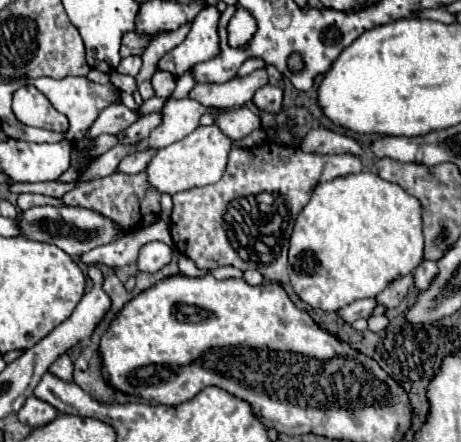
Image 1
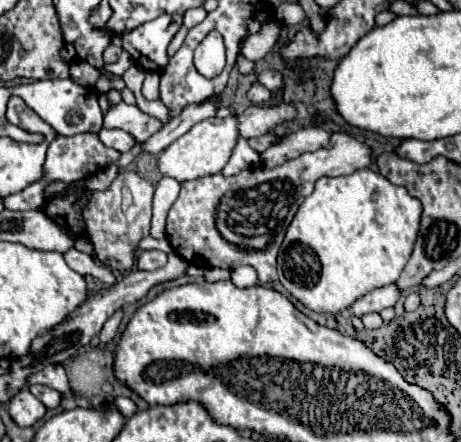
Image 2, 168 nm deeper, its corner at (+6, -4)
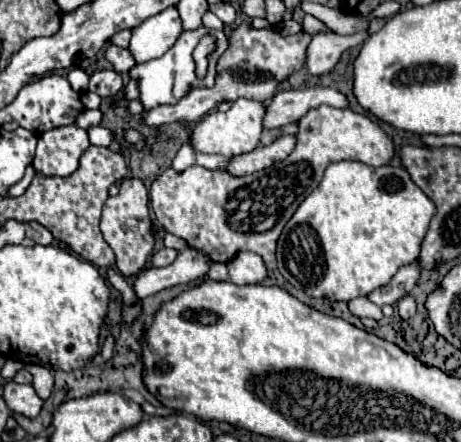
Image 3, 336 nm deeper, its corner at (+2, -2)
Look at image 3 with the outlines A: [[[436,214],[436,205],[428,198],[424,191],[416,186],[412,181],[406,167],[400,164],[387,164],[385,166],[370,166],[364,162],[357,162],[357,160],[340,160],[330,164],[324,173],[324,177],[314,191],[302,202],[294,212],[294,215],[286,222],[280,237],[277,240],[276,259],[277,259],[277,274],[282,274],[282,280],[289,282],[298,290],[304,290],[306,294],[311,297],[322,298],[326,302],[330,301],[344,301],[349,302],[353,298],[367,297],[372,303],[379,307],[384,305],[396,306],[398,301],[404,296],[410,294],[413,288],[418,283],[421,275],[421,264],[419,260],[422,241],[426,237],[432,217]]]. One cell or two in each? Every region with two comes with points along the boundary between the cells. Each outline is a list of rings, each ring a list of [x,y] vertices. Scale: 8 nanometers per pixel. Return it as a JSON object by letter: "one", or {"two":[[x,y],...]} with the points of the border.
{"A":{"two":[[418,259],[416,258],[403,265],[384,285],[376,287],[367,297]]}}

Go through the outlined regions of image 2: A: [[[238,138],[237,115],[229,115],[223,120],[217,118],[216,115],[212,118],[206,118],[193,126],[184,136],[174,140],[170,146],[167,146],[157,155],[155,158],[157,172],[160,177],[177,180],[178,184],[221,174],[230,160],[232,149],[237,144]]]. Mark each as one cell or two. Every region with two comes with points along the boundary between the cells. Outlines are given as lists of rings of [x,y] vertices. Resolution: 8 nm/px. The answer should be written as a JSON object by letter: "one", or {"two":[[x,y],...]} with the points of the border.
{"A":"one"}

